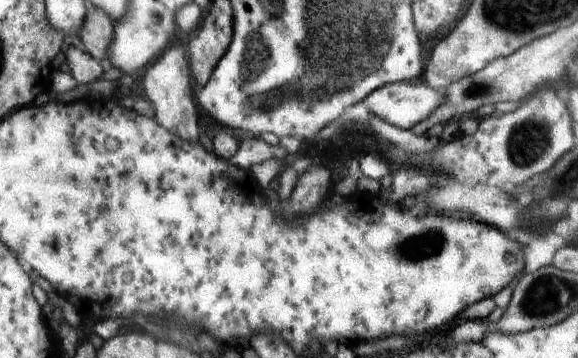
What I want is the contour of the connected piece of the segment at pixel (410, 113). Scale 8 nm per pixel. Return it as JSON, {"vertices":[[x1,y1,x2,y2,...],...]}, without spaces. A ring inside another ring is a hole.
{"vertices":[[412,82,388,83,381,86,374,92,371,92,363,103,372,115,380,119,384,123,398,127,399,129,410,130,414,125,430,116,435,108,444,101,449,100,449,94,443,94,443,90,435,91,427,84,412,84]]}

